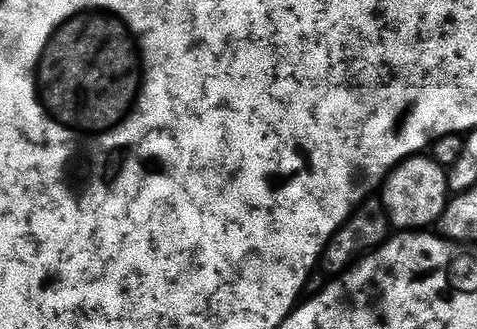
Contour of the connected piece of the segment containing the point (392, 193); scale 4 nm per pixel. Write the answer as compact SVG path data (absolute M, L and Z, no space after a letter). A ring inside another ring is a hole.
M426 154L411 156L403 164L397 164L380 189L380 199L391 225L398 230L426 230L437 225L451 195L446 174L447 169L441 168Z

